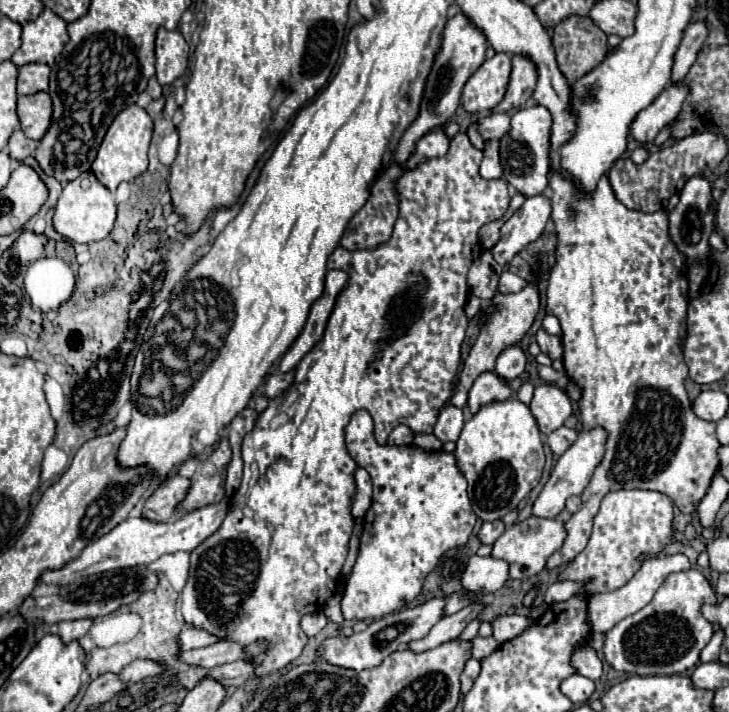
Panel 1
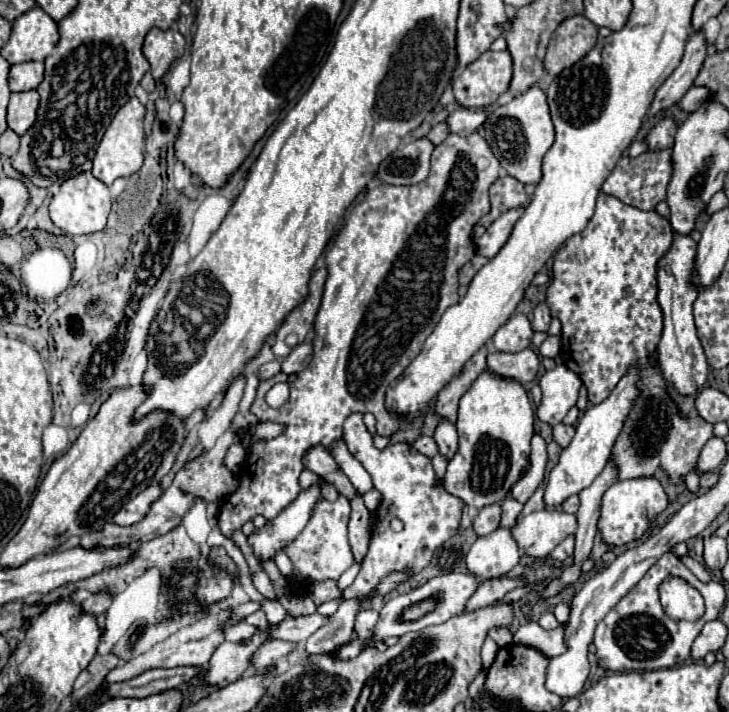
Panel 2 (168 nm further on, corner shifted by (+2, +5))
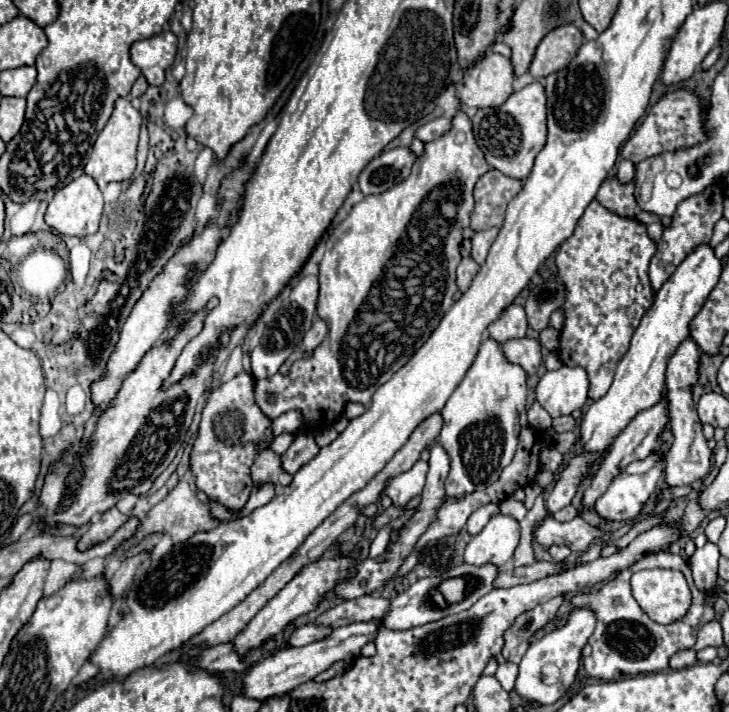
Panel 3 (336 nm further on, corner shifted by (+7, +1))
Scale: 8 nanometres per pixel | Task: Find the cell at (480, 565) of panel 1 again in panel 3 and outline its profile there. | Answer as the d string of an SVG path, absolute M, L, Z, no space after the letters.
M498 513L466 545L464 561L472 565L494 563L502 567L514 555L518 539L520 539L520 523L508 515Z

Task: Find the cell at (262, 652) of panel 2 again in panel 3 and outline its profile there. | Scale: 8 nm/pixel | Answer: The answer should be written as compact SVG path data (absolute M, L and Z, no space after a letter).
M308 623L308 625L304 625L304 627L300 627L300 629L296 629L296 631L292 633L292 637L290 637L290 647L302 647L302 645L320 641L320 639L324 639L330 631L332 631L332 627Z

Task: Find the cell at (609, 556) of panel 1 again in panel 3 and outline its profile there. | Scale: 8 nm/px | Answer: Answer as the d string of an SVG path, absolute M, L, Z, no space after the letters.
M652 451L642 461L636 461L636 463L626 465L616 475L616 479L610 483L610 487L606 489L606 493L596 501L596 505L594 505L596 507L596 513L602 519L608 519L608 521L634 519L642 511L642 507L646 505L646 501L650 499L650 495L656 491L656 483L662 477L662 469L664 469L664 461L662 461L662 455L658 451Z

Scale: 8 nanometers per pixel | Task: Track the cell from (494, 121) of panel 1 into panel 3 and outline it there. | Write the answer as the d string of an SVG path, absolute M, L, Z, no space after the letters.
M438 117L438 119L432 119L428 121L426 125L420 125L414 133L416 139L420 139L422 143L428 143L428 141L434 141L438 139L442 133L446 133L450 129L450 119L448 117Z

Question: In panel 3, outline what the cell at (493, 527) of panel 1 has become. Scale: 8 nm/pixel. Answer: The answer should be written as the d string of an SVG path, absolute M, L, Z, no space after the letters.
M488 503L488 505L482 505L478 507L470 517L468 517L468 523L466 523L466 531L470 535L476 535L484 529L484 525L490 521L492 515L498 513L498 505L496 503Z

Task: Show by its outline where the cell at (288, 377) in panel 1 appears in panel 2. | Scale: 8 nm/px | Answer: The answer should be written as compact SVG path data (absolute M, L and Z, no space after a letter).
M309 341L297 345L297 347L291 351L291 355L281 361L281 373L285 373L285 375L295 375L295 373L303 371L303 369L309 365L311 355L313 355L313 349L311 349L311 343L309 343Z

